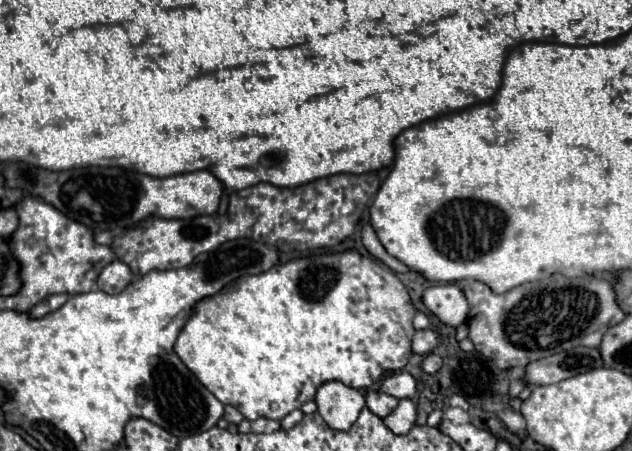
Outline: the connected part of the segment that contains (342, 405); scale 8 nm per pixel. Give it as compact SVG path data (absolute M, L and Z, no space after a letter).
M326 382L316 392L316 404L318 414L330 428L348 430L364 408L364 396L342 382Z

